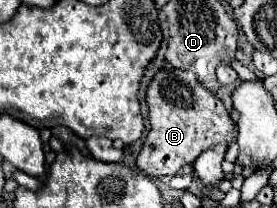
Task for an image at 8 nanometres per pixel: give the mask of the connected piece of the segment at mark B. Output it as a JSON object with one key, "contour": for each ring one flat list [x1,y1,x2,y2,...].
{"contour":[[157,70,157,74,151,78,149,88,145,92,147,108,149,108,149,124,151,130,147,138,143,140,143,148,137,154,135,166,147,174,147,176,175,176,185,164,191,164,199,152,215,146,215,144,229,144,233,142,233,132,235,132,235,122,231,120,225,104,219,100,219,96,211,90,207,90,193,72,189,70]]}

